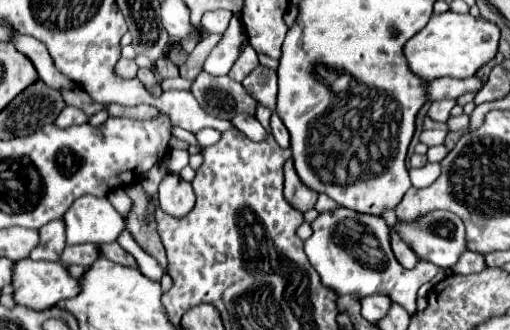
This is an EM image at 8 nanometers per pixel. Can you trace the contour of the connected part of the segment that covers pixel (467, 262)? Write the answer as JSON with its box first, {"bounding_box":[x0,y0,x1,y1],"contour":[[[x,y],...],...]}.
{"bounding_box":[452,252,486,274],"contour":[[[466,252],[452,266],[452,272],[456,272],[456,274],[474,274],[474,272],[480,272],[484,268],[486,268],[486,264],[484,264],[484,256],[482,254],[478,254],[478,252]]]}

